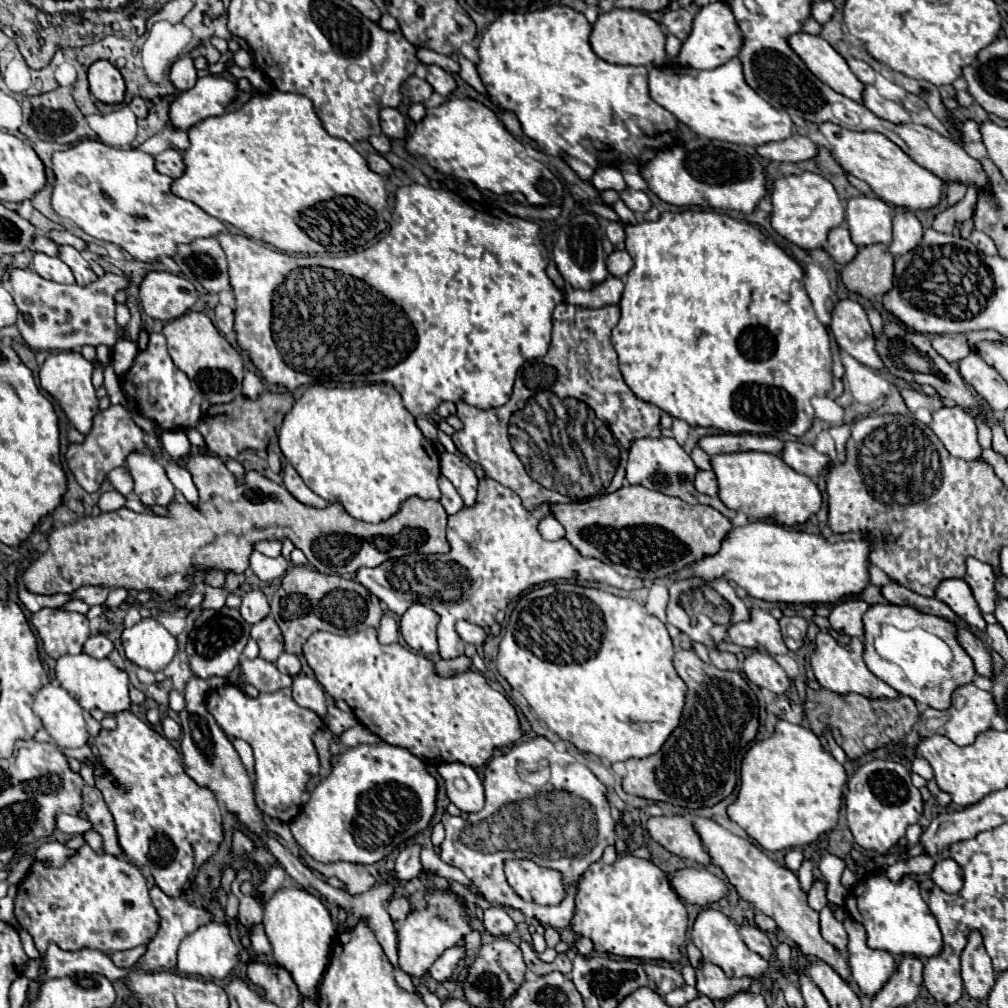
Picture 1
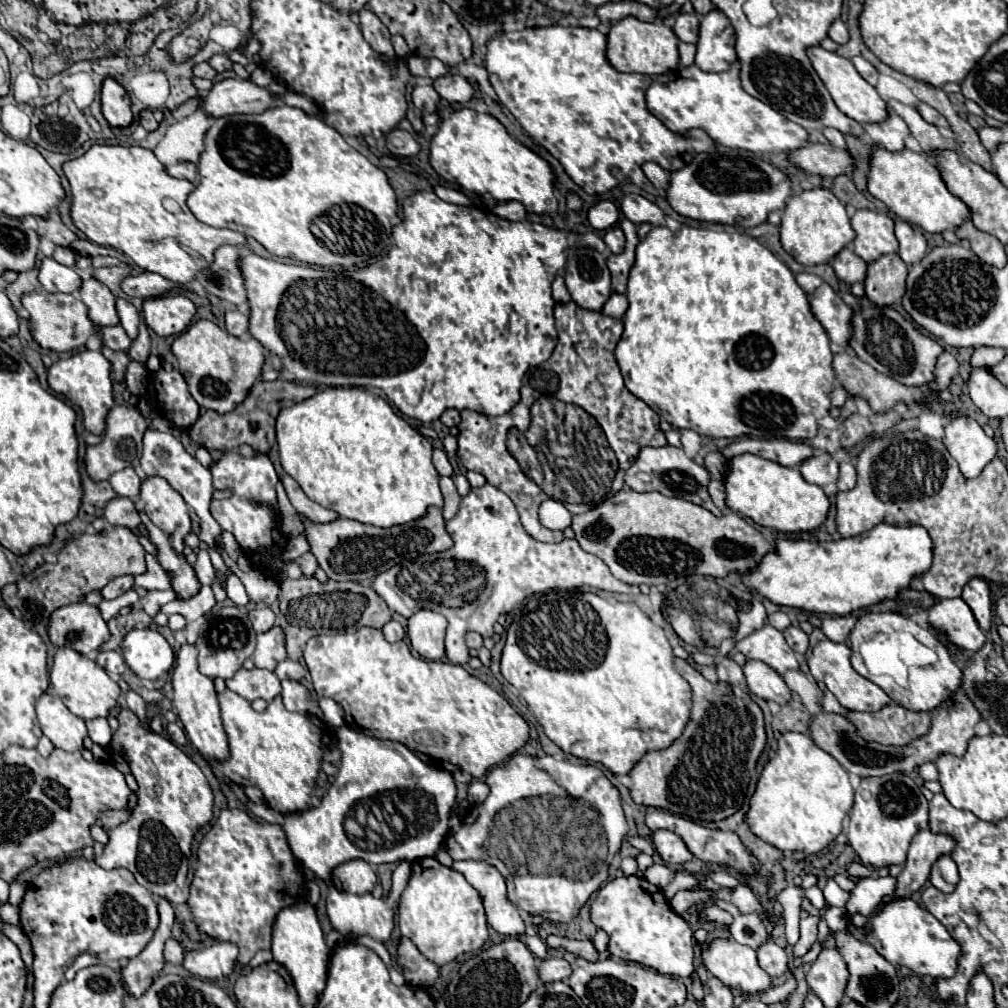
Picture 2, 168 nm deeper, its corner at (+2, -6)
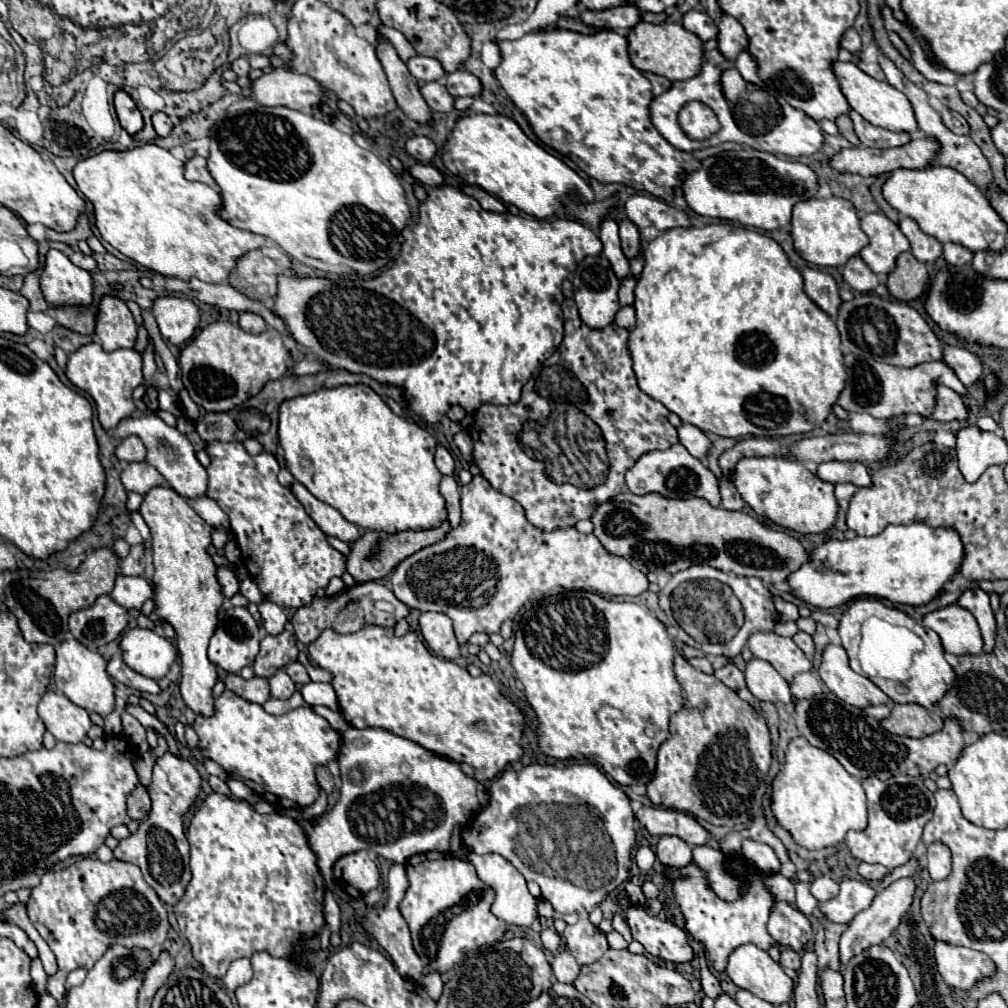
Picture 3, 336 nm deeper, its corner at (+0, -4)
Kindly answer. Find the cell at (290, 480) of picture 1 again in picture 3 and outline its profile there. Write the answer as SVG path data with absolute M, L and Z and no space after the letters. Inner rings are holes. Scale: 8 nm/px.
M293 482L291 484L291 492L293 496L297 496L297 500L303 504L305 512L315 520L315 524L329 536L335 536L339 540L345 542L353 542L361 536L361 530L355 524L349 524L349 520L345 520L341 516L341 512L337 512L335 508L331 508L329 504L317 500L303 484Z

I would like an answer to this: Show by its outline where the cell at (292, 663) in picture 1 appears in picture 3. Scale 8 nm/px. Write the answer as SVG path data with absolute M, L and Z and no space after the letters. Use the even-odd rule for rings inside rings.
M291 662L291 664L287 664L287 666L285 666L285 672L291 676L291 680L293 680L297 686L303 686L303 684L309 682L309 674L307 674L305 666L299 664L299 662Z

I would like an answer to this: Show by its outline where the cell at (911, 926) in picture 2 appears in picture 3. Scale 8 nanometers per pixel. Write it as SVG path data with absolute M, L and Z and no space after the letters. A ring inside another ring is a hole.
M935 940L935 962L937 962L937 972L943 976L943 980L959 990L969 990L977 980L993 974L993 962L987 956L971 948L945 944L943 940Z

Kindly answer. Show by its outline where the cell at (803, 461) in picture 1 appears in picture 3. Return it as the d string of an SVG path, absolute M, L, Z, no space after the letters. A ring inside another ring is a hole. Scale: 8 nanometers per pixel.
M839 460L823 462L817 466L815 474L821 480L831 482L831 484L851 482L855 486L871 486L871 476L869 476L865 464L861 464L861 462L839 462Z

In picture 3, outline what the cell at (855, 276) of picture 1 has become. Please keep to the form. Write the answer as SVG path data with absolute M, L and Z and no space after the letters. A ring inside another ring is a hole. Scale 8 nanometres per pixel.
M903 252L901 256L897 256L895 268L887 276L889 294L901 302L909 302L923 294L925 284L927 284L925 264L919 262L911 252Z

